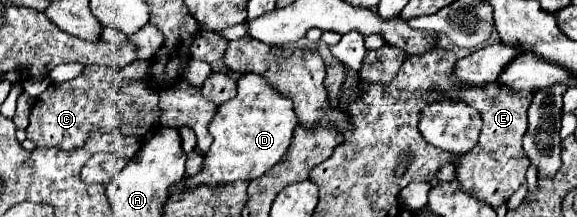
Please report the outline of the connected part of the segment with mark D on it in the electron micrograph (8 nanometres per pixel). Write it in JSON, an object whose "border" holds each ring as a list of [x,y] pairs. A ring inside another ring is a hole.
{"border":[[[241,74],[241,78],[237,80],[237,96],[225,104],[221,104],[217,108],[217,114],[213,118],[213,122],[209,124],[209,130],[211,130],[211,136],[215,138],[209,152],[205,154],[205,160],[203,160],[203,168],[195,174],[195,176],[189,176],[187,180],[181,180],[177,184],[173,184],[169,190],[173,194],[179,194],[181,190],[185,188],[197,188],[201,184],[221,184],[221,182],[237,182],[237,180],[255,180],[255,178],[261,178],[267,170],[271,170],[271,166],[275,162],[279,162],[289,144],[291,144],[291,138],[293,138],[293,130],[297,128],[299,120],[293,112],[293,106],[289,104],[287,98],[281,98],[281,94],[277,94],[271,86],[267,86],[267,82],[257,76],[257,74]]]}

